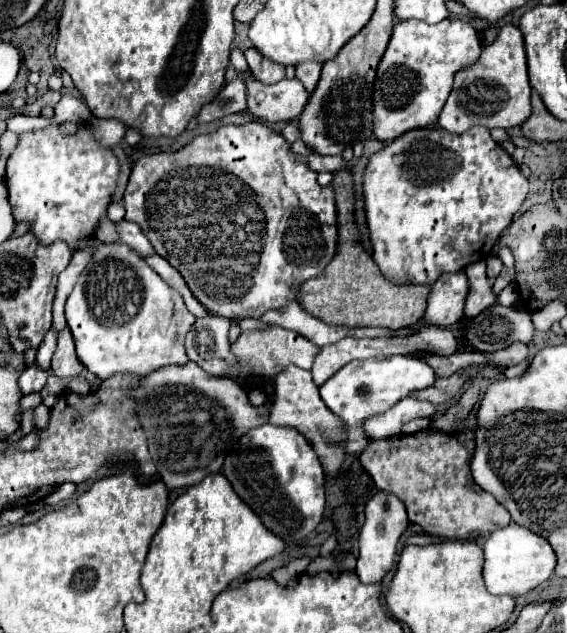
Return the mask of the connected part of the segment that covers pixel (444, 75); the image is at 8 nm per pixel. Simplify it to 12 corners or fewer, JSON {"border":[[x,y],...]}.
{"border":[[460,17],[396,23],[374,137],[436,125],[482,45]]}

